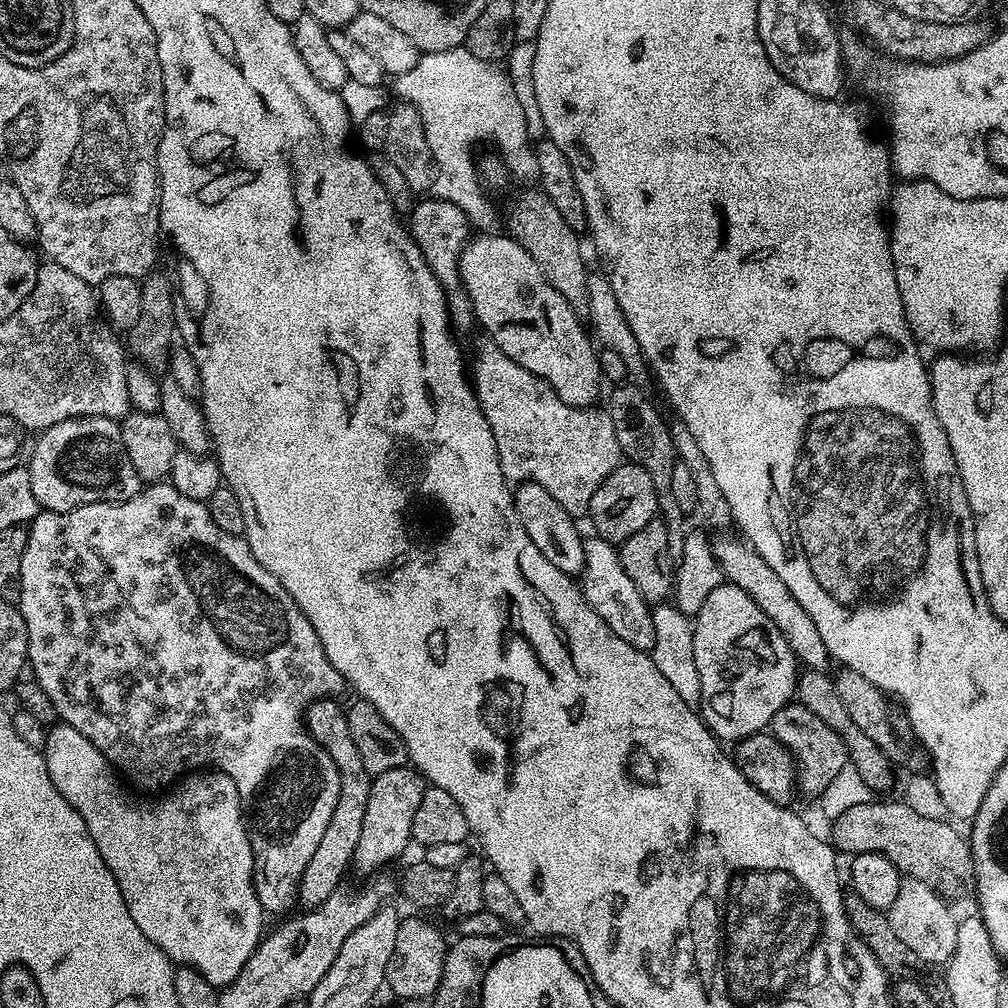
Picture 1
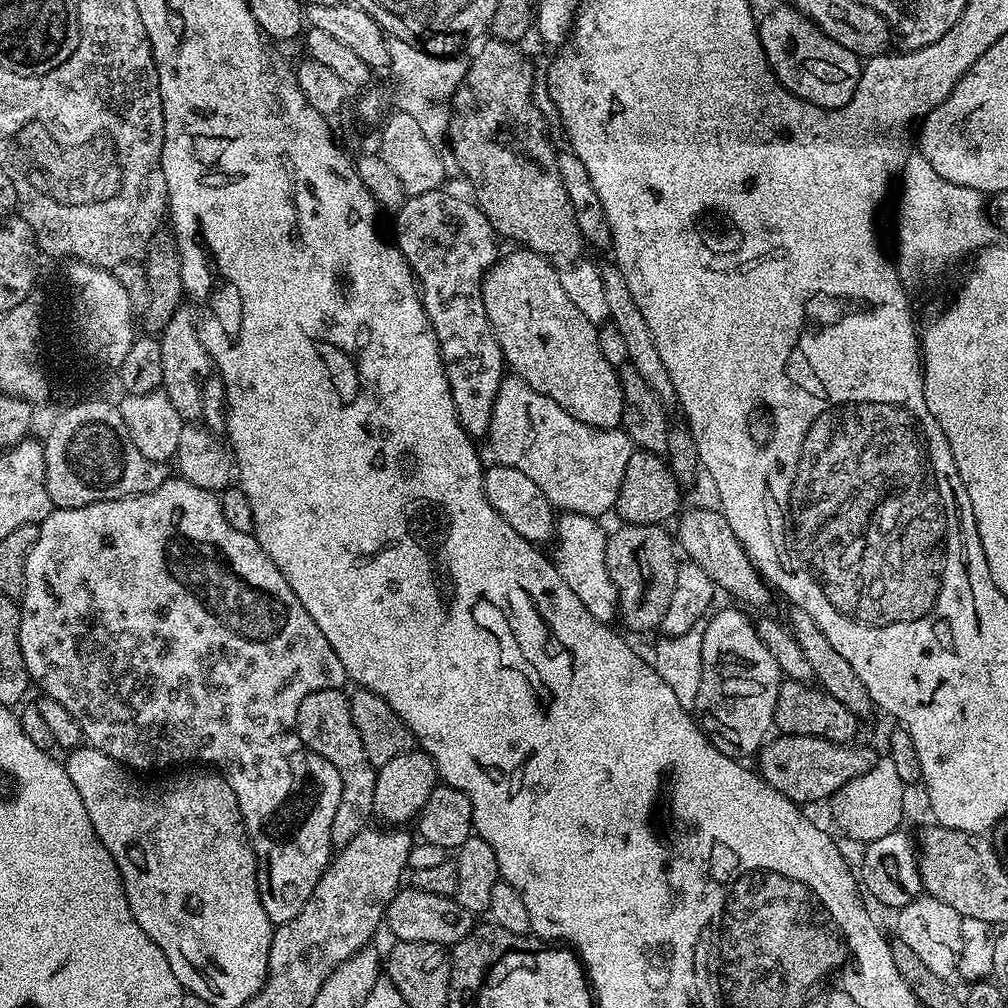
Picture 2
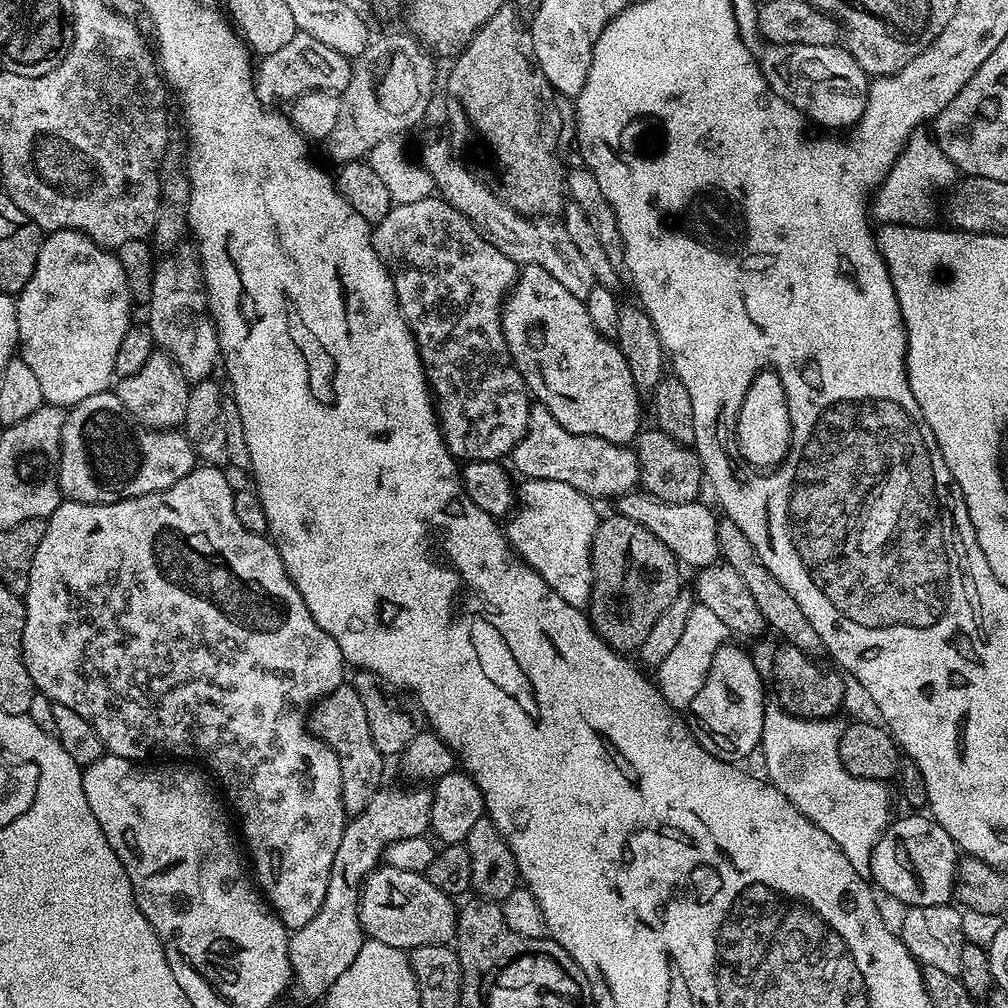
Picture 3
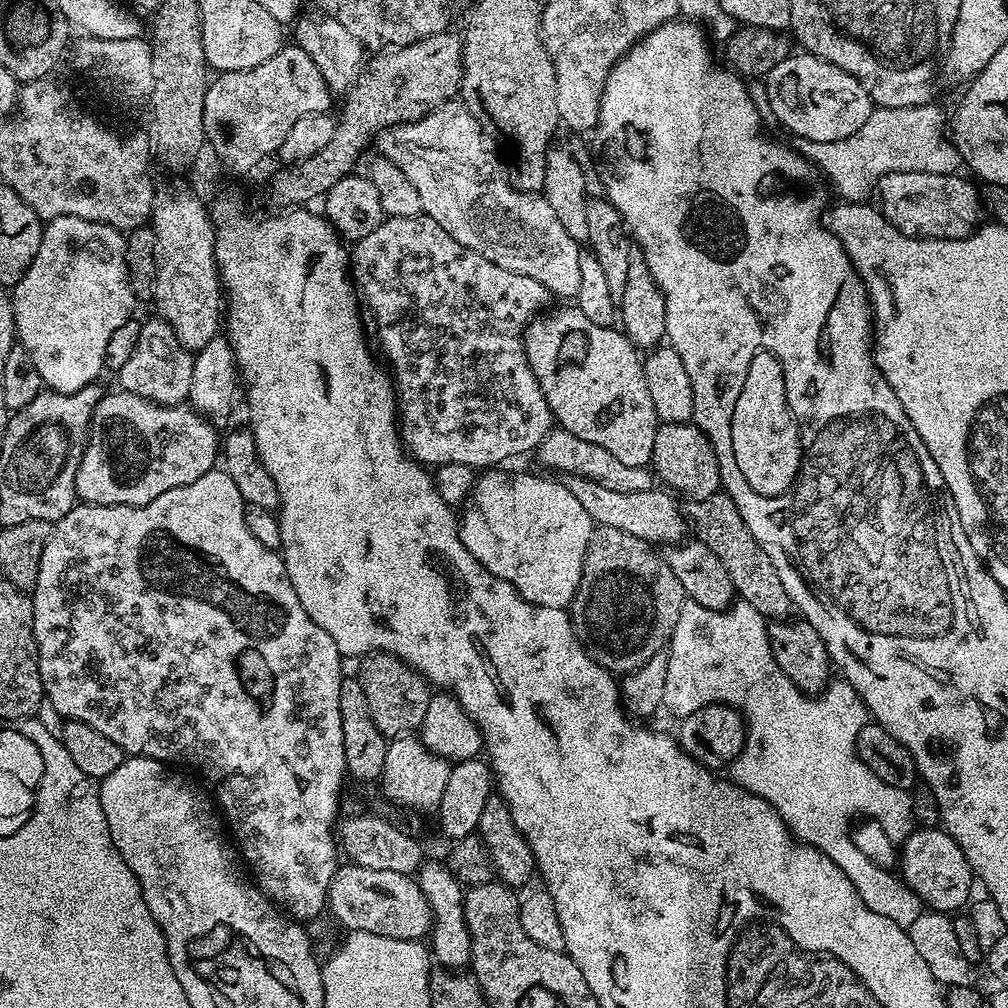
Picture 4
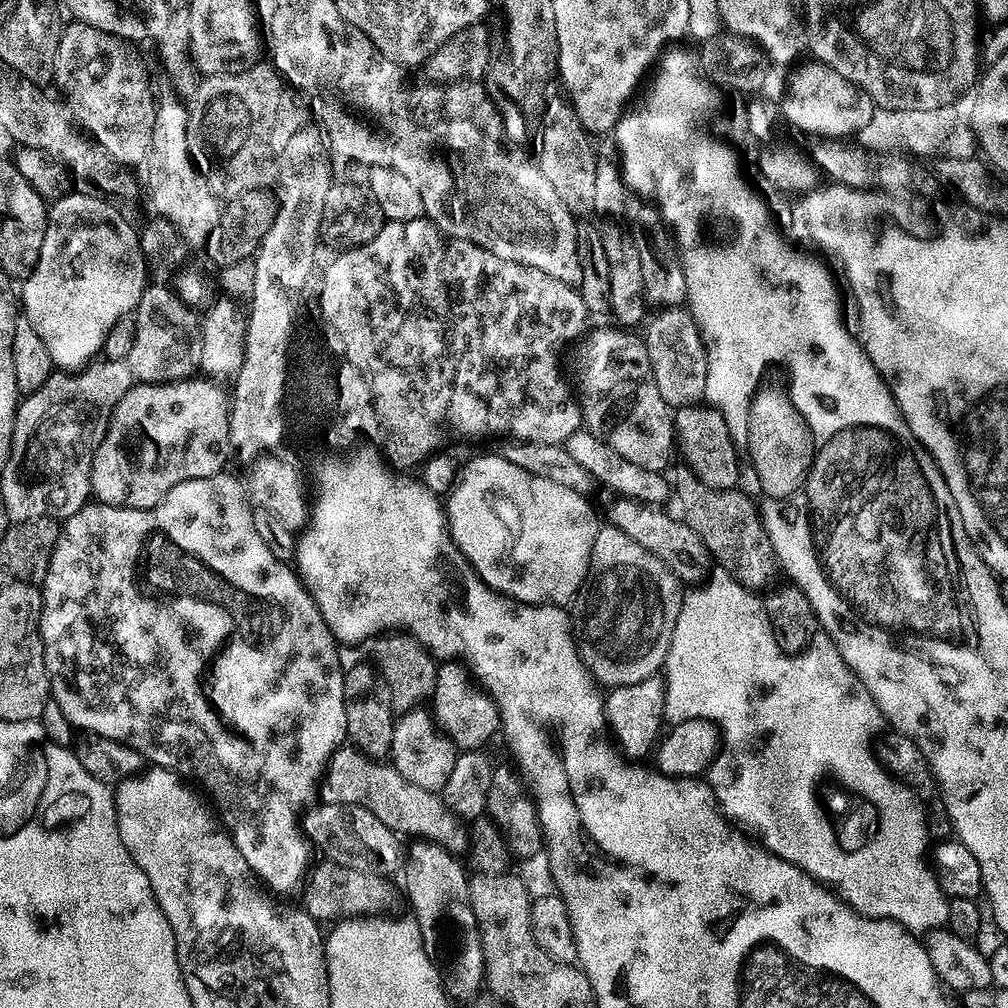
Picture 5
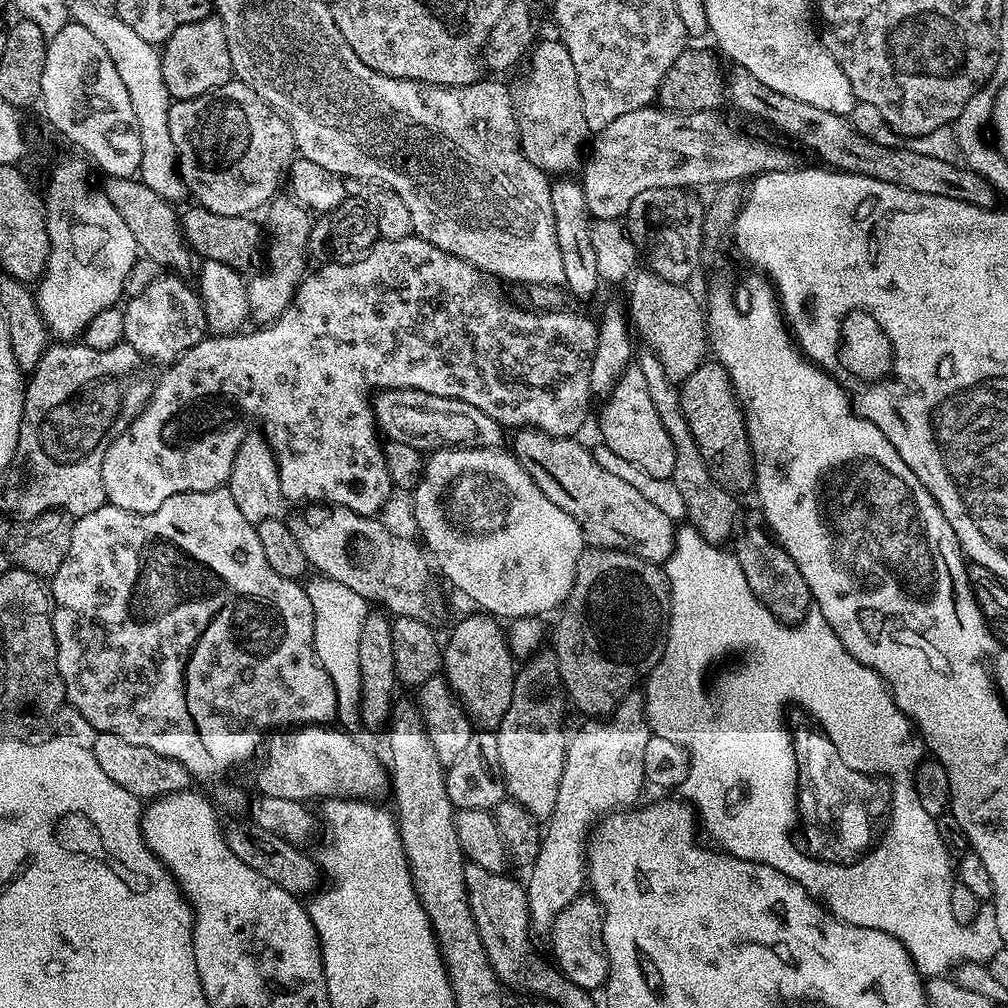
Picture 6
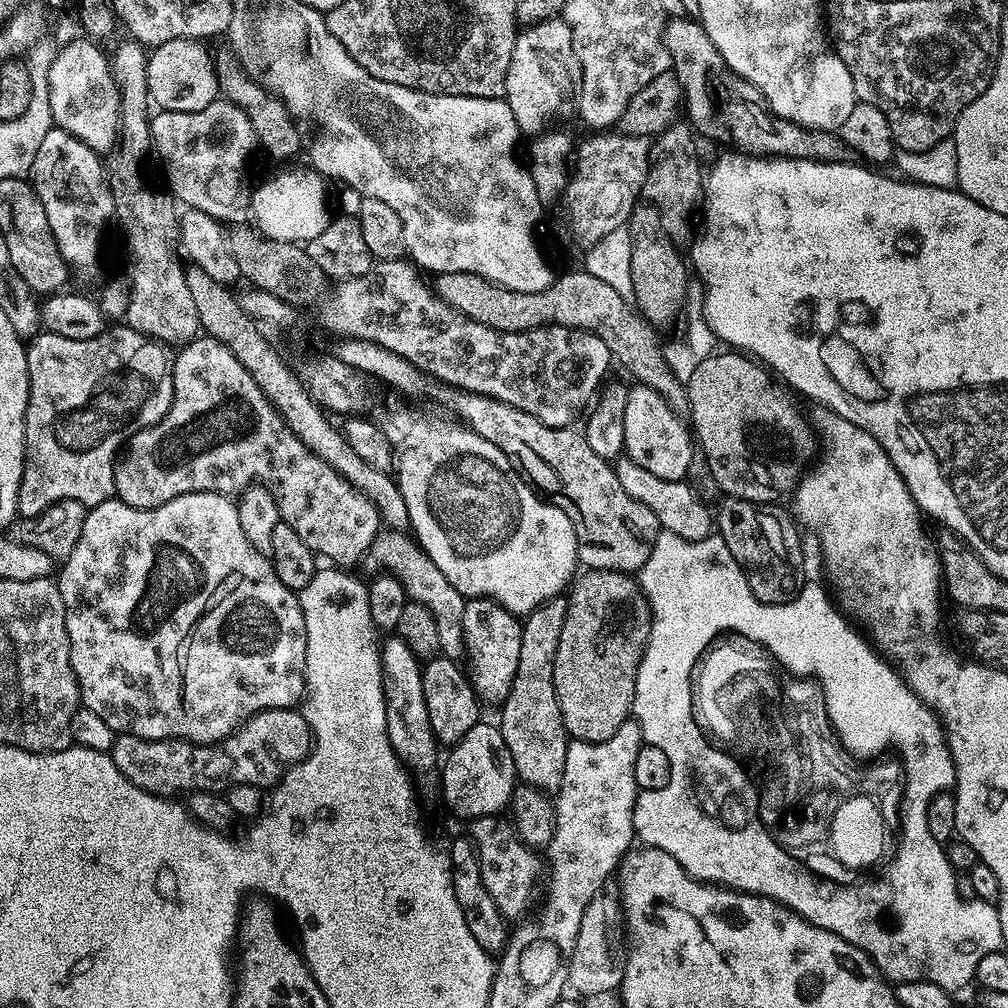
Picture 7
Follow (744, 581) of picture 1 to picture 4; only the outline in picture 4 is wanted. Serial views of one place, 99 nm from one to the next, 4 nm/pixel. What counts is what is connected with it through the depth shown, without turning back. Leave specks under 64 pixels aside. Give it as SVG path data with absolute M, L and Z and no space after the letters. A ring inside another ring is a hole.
M564 476L562 482L570 490L570 494L578 498L582 510L590 514L593 525L605 524L618 530L626 530L626 534L634 534L634 538L647 540L653 546L671 546L683 541L684 531L689 531L690 524L686 519L685 509L679 508L672 501L674 496L671 491L653 486L650 490L640 490L638 494L622 494L622 490L609 490L607 486L598 486L598 482L581 476Z

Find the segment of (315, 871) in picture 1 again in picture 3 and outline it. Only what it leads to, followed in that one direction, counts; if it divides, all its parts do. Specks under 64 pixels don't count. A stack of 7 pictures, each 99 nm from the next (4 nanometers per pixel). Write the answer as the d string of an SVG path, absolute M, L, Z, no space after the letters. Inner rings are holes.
M351 683L339 684L334 691L326 694L312 706L308 713L308 728L338 758L338 770L342 774L342 806L349 817L362 814L374 794L385 783L384 764L386 757L374 746L374 738L370 738L370 725L366 723L366 706L362 706L362 698Z

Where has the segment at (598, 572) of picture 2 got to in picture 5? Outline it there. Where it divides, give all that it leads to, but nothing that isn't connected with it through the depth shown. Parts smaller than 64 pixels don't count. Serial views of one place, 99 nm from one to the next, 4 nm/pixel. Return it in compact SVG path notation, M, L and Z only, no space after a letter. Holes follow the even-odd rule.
M498 454L492 456L476 456L464 469L459 469L458 475L455 477L454 483L447 493L446 499L446 525L451 543L455 545L457 552L461 557L474 569L476 575L479 576L481 583L492 592L499 594L501 597L509 598L513 596L513 601L525 604L554 604L564 606L575 597L580 587L585 584L588 578L588 563L590 562L590 550L594 546L594 538L598 531L598 523L596 524L596 516L592 513L592 508L583 500L584 496L579 492L570 490L566 486L558 486L558 482L554 482L550 478L542 478L530 474L526 470L522 470L522 466L514 466L514 462L510 462L506 458L502 458Z

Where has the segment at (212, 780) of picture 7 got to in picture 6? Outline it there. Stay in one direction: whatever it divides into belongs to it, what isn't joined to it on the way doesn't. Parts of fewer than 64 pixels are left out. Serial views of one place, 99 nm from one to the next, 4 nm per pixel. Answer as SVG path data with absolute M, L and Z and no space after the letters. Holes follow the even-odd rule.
M296 726L291 730L276 730L271 733L263 741L262 756L264 752L264 761L260 764L260 769L256 772L256 792L269 796L270 798L286 798L298 800L301 802L309 802L308 800L316 800L315 802L323 802L329 798L347 798L350 800L366 800L369 802L379 801L379 796L388 796L390 792L390 772L387 767L372 752L367 752L362 745L358 744L352 737L347 736L344 732L332 728L336 726ZM97 732L92 747L94 758L98 758L98 766L109 776L110 782L118 782L122 790L130 790L141 802L151 802L161 796L169 796L175 792L186 792L193 787L194 777L188 773L186 766L174 758L166 758L146 746L134 746L134 742L126 742L126 738L118 738L118 734Z

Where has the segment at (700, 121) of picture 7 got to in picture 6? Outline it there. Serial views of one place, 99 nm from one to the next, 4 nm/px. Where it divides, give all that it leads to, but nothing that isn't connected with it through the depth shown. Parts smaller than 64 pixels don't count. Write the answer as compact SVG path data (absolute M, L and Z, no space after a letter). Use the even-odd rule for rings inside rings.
M736 66L726 76L726 92L730 104L740 112L753 116L756 120L765 120L773 124L784 136L789 136L796 144L801 144L808 152L817 156L821 165L841 172L853 172L859 176L878 178L878 182L890 182L918 194L938 194L942 198L958 198L970 202L979 208L992 208L998 197L980 177L969 168L960 164L947 164L926 154L918 154L907 146L882 146L871 136L863 136L852 125L851 119L818 110L816 106L806 106L794 98L786 98L770 90L754 74L745 68Z

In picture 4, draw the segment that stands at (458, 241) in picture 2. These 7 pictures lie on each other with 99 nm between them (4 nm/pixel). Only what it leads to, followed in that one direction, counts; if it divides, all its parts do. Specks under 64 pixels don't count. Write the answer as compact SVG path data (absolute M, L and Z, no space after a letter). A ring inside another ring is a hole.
M423 214L406 218L397 216L385 218L378 226L378 230L366 234L366 238L355 241L350 260L354 265L359 285L362 287L362 296L366 301L367 311L369 308L373 318L376 319L376 336L380 339L381 350L384 351L383 359L390 365L390 372L398 389L400 438L412 459L419 460L426 466L461 464L470 466L474 470L492 470L503 465L500 464L503 460L512 460L515 456L526 455L527 452L535 453L548 433L553 431L554 421L552 408L546 402L542 394L542 386L538 384L538 378L534 378L534 370L530 370L530 362L524 353L524 329L545 307L543 304L550 300L548 288L542 286L542 282L526 274L518 274L514 270L502 270L502 266L498 266L490 258L482 258L482 254L478 254L472 248L467 248L462 242L446 234L446 230L442 230L442 226L434 222L434 218Z

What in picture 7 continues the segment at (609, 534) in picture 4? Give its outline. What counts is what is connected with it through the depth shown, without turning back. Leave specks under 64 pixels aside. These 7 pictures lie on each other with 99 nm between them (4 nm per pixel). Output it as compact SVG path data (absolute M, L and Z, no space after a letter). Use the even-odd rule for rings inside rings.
M593 568L575 577L571 585L570 593L567 597L568 609L562 622L562 638L558 638L558 650L554 654L554 690L558 698L558 706L562 710L564 728L568 731L569 737L573 740L585 740L591 744L602 742L610 738L632 716L632 703L636 693L636 675L640 669L640 663L644 658L644 651L648 646L648 639L652 634L652 605L649 604L644 589L640 585L639 579L635 575L627 572L615 572L605 568Z

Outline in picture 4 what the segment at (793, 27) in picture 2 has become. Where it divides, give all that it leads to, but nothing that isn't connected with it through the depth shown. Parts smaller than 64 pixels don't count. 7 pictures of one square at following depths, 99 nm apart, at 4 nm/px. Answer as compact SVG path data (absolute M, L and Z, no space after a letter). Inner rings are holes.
M801 51L800 56L789 54L778 66L768 71L768 104L772 112L793 132L804 140L831 146L835 140L845 140L870 118L874 107L868 92L837 64Z

